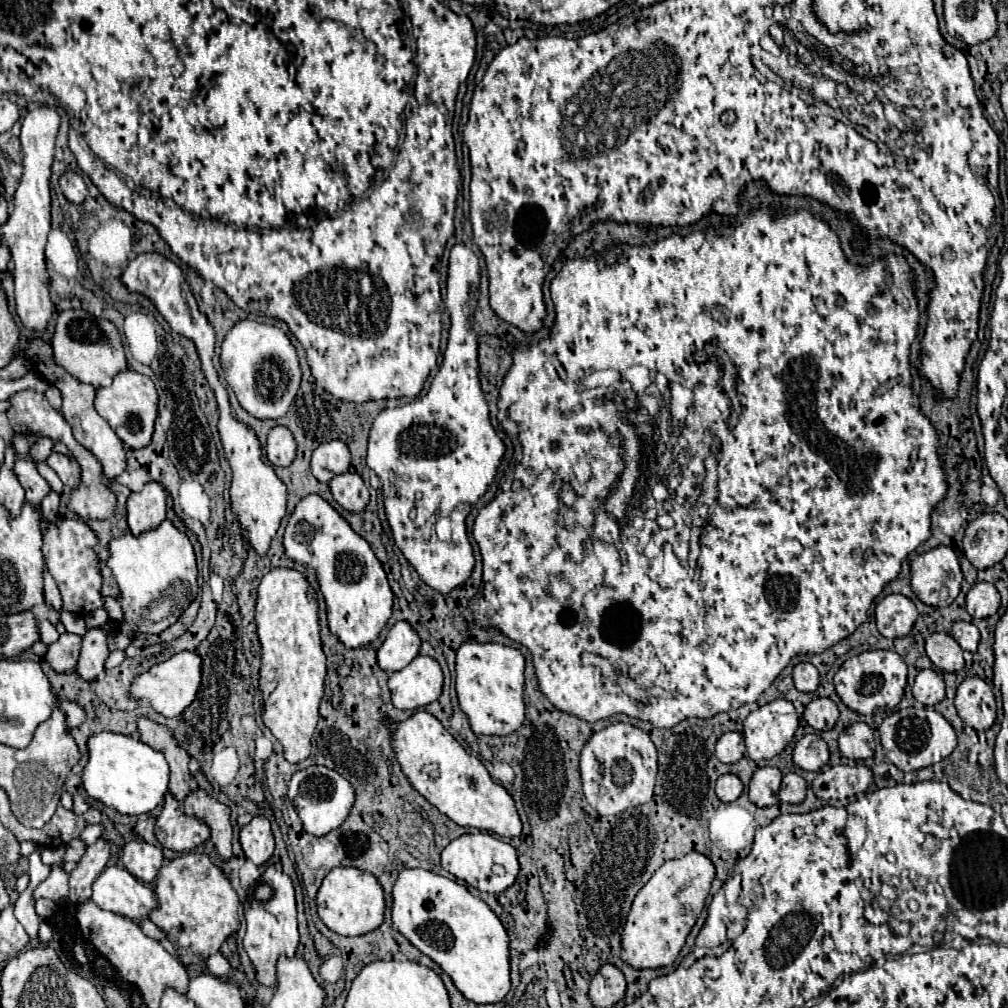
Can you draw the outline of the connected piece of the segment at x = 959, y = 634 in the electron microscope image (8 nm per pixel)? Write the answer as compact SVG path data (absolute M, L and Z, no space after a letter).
M956 622L952 628L952 638L960 644L962 650L976 652L980 642L980 632L972 622Z

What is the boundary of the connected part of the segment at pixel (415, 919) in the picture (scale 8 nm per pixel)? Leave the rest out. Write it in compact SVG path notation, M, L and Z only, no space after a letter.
M422 868L400 870L392 888L392 928L408 938L414 948L432 958L452 978L454 986L464 994L466 1000L474 1004L496 1004L510 992L508 934L496 914L486 906L486 902L472 896L468 888L458 884L456 880Z

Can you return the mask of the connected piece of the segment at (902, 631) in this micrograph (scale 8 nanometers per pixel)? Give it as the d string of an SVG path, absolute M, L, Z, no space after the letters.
M890 594L876 606L876 628L884 638L906 636L918 618L918 610L910 598Z

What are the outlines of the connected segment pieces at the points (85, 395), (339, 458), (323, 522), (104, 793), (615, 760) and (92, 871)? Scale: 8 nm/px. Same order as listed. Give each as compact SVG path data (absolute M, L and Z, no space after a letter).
M32 340L30 342L30 352L28 352L28 358L32 362L32 366L38 370L38 374L50 382L52 386L56 386L60 392L62 392L62 398L64 398L64 404L62 404L62 416L66 418L66 422L72 426L72 432L74 432L74 438L86 448L90 450L98 462L102 464L102 474L112 480L116 476L120 476L124 470L126 470L126 456L124 456L124 448L122 448L122 442L118 440L118 436L114 434L114 430L108 426L108 422L98 416L98 412L94 410L94 396L96 396L96 390L94 386L90 384L82 384L78 380L74 380L68 372L64 372L60 366L54 364L54 358L52 358L52 346L44 340Z
M332 440L320 444L310 462L310 472L318 482L330 482L334 476L348 472L350 468L350 450L342 440Z
M308 494L296 504L284 530L284 554L316 570L316 580L326 600L328 628L348 650L362 648L378 638L392 616L394 600L386 572L370 544L318 494Z
M100 732L88 738L88 764L82 772L82 788L92 800L120 814L146 814L154 810L168 790L168 764L162 752L124 734Z
M616 722L596 732L580 754L580 776L584 798L600 816L622 814L628 808L644 804L644 794L652 794L656 782L656 748L646 732Z
M98 838L92 846L86 848L84 856L80 858L76 870L70 874L70 880L68 880L68 886L70 886L68 898L72 904L82 904L90 900L92 882L106 868L108 858L110 858L110 846L102 838Z

